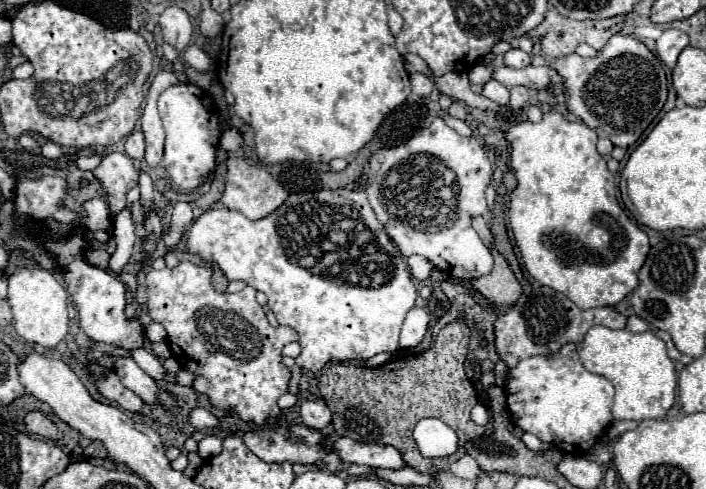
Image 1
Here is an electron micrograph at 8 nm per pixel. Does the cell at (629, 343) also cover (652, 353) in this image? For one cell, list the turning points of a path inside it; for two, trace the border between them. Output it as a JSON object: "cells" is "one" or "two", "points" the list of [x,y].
{"cells":"one","points":[[640,350]]}

